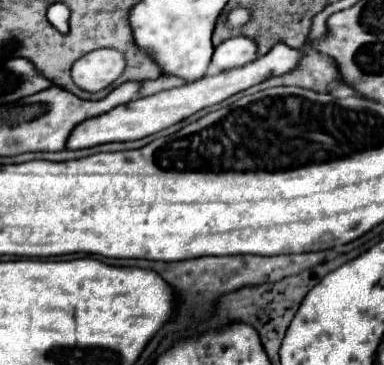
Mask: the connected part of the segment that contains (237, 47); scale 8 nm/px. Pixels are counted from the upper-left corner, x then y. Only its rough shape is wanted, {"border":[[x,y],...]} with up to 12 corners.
{"border":[[248,36],[222,42],[212,56],[220,70],[244,66],[258,58]]}

